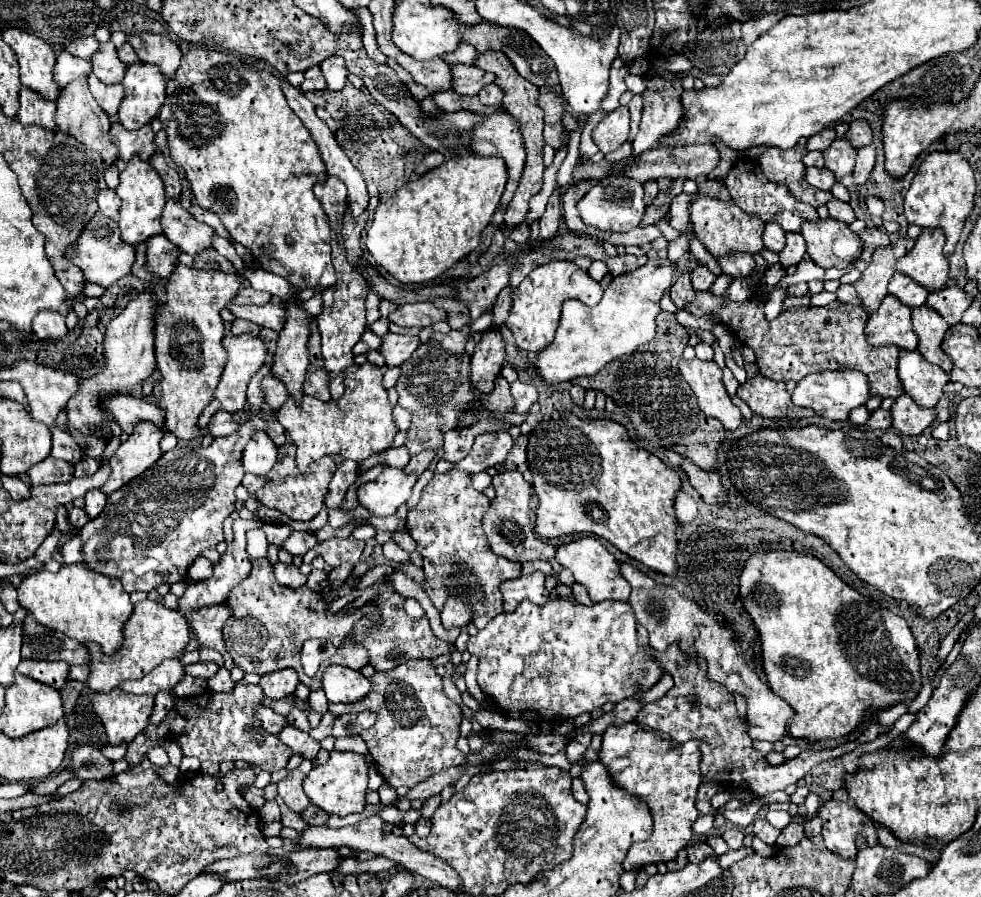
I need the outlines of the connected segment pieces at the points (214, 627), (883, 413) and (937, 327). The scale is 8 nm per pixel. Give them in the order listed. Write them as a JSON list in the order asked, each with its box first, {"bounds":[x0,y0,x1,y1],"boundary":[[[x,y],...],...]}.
[{"bounds":[186,604,232,654],"boundary":[[[214,604],[210,608],[198,608],[198,612],[190,612],[190,616],[186,616],[198,648],[208,646],[218,650],[220,654],[228,654],[224,648],[224,638],[222,638],[222,628],[224,622],[232,616],[230,608],[226,608],[226,604]]]},{"bounds":[866,408,892,430],"boundary":[[[882,408],[874,410],[874,412],[870,414],[866,426],[872,428],[872,430],[876,430],[876,428],[878,428],[878,430],[890,428],[890,426],[892,426],[892,424],[890,424],[890,410],[882,410]]]},{"bounds":[912,306,952,374],"boundary":[[[918,306],[912,308],[912,322],[914,322],[914,332],[918,336],[918,352],[932,364],[938,364],[942,370],[946,370],[948,374],[952,372],[952,360],[950,356],[946,356],[946,352],[942,352],[942,340],[948,332],[948,324],[946,320],[942,320],[942,316],[938,316],[938,312],[934,312],[932,308]]]}]

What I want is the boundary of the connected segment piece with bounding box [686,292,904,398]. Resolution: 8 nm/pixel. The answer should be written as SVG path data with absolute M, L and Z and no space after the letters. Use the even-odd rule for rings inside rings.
M696 292L696 300L686 308L694 316L716 314L722 326L734 330L734 338L742 346L750 346L756 354L760 374L770 380L794 380L800 382L806 374L818 370L860 370L870 380L870 396L898 398L904 388L898 378L898 354L894 346L870 346L864 336L868 314L862 308L844 308L834 304L832 308L792 308L782 312L776 320L768 322L762 312L762 304L724 302L724 296L712 296L710 292Z

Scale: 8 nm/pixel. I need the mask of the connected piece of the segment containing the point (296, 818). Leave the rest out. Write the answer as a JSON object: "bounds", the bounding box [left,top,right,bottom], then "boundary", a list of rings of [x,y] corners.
{"bounds":[275,796,306,830],"boundary":[[[277,796],[275,801],[278,803],[280,810],[282,810],[282,824],[288,826],[288,828],[294,828],[294,830],[304,830],[306,828],[306,822],[302,820],[302,816],[294,810],[290,810],[284,801]]]}

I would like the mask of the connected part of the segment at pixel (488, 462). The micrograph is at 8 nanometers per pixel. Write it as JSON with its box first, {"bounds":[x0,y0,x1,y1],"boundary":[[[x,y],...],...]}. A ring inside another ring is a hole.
{"bounds":[456,432,512,474],"boundary":[[[486,432],[476,436],[474,446],[468,456],[456,464],[458,470],[466,470],[470,474],[484,472],[504,462],[506,454],[512,450],[512,436],[508,432]]]}

